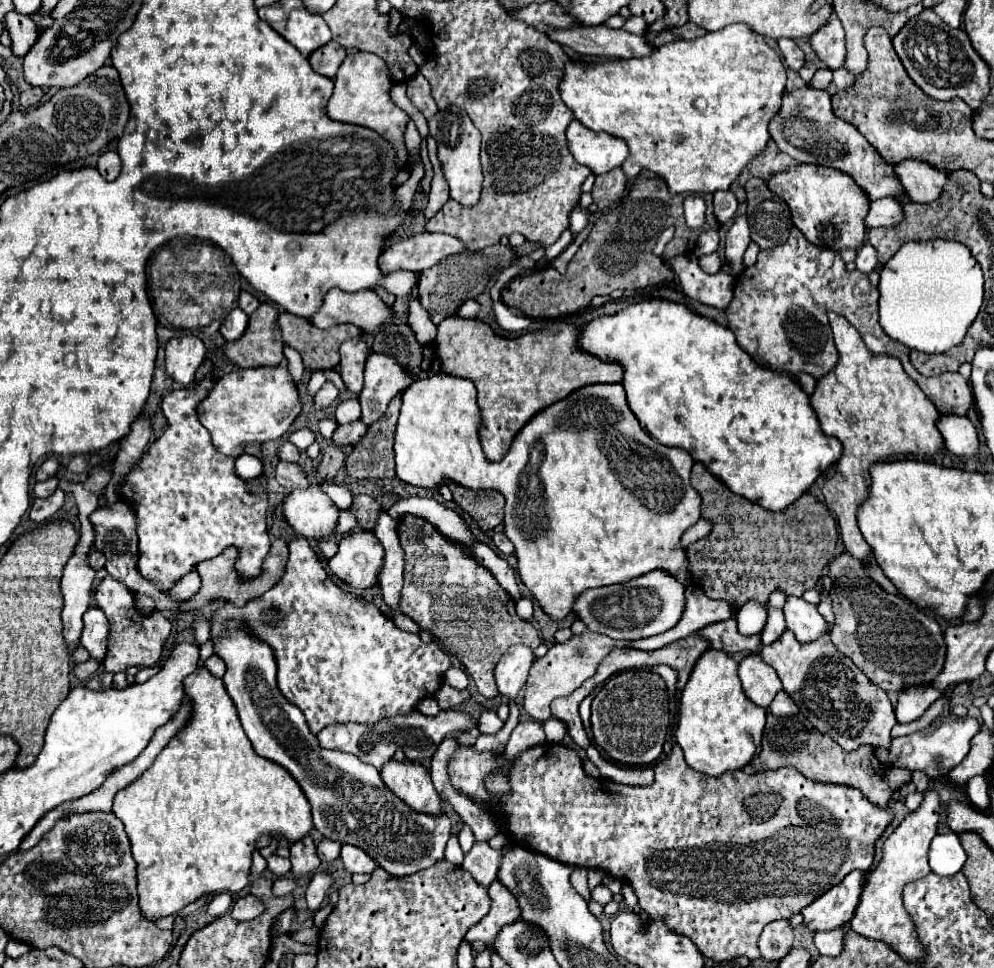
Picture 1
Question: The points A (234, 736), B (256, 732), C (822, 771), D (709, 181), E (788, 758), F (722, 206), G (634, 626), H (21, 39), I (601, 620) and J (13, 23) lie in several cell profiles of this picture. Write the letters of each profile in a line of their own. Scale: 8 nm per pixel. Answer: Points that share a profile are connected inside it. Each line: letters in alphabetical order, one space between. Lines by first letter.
A
B
C E
D
F
G I
H J

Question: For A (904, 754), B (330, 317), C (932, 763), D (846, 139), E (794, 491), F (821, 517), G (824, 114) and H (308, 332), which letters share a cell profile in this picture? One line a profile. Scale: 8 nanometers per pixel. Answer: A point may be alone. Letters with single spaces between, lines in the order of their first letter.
A C
B
D G
E
F
H

